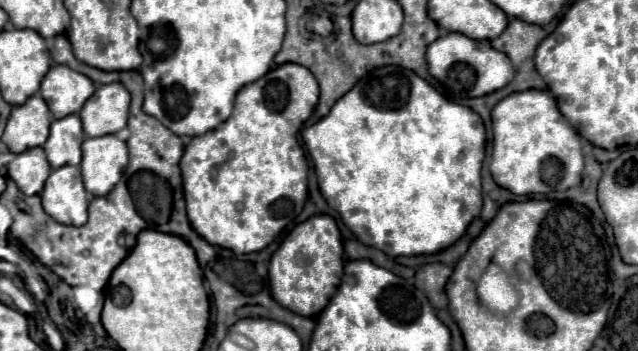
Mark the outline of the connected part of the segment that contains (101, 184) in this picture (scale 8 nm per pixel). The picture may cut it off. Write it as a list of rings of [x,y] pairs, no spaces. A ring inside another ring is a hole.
[[[116,135],[84,139],[82,143],[82,179],[92,195],[106,195],[122,177],[128,165],[128,147]]]

